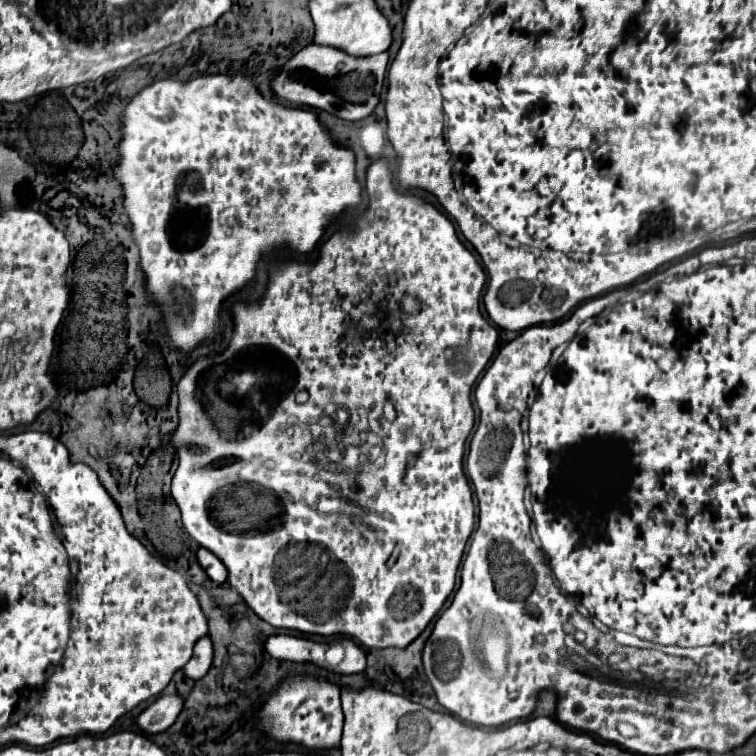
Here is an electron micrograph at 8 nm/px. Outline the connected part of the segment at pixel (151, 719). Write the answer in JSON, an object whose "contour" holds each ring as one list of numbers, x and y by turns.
{"contour":[[180,693,162,695,146,711,142,711,142,715,138,717,138,725,146,733,166,731,176,721,182,709,184,709,184,697]]}

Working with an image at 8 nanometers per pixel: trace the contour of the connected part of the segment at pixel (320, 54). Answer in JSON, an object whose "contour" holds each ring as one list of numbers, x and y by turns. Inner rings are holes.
{"contour":[[308,45,280,69,276,79,272,81,272,89,280,101,322,109,346,121,362,121,380,103,386,67,388,67,388,53,378,53,370,57,350,57,348,53,334,47],[340,63,342,67,346,67,344,73,338,71],[340,103,348,103,352,107,340,107]]}

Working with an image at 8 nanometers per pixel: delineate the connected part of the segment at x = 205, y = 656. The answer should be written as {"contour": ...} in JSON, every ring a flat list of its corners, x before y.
{"contour":[[202,637,196,647,194,647,194,655,192,659,186,663,184,667,184,673,190,677,190,679,202,679,210,665,212,665,212,657,214,657,214,649,212,649,212,641,210,637]]}

